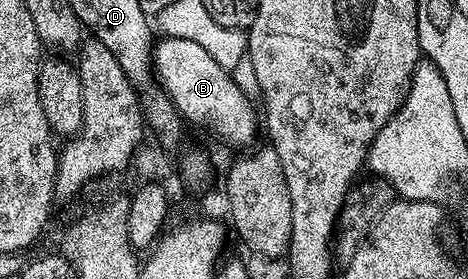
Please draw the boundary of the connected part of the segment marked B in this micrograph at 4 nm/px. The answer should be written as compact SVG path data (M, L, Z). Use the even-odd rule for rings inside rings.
M166 36L158 39L153 49L153 71L161 91L167 93L169 101L177 107L186 121L194 120L197 124L206 124L219 139L234 144L237 150L244 149L256 141L253 139L257 136L257 128L259 132L258 109L257 112L253 109L253 104L245 97L244 90L229 77L232 75L223 66L219 66L219 62L215 62L215 58L211 58L211 54L207 54L207 50L203 50L203 46L191 42L191 38Z

